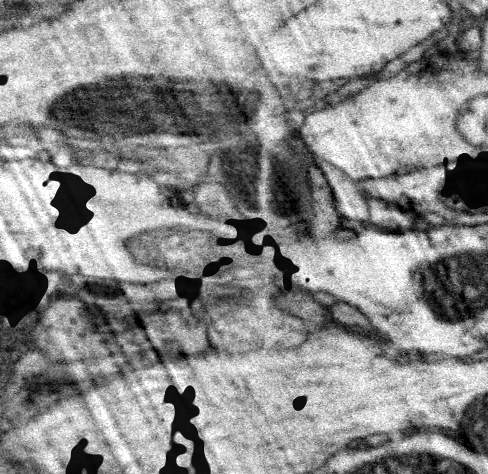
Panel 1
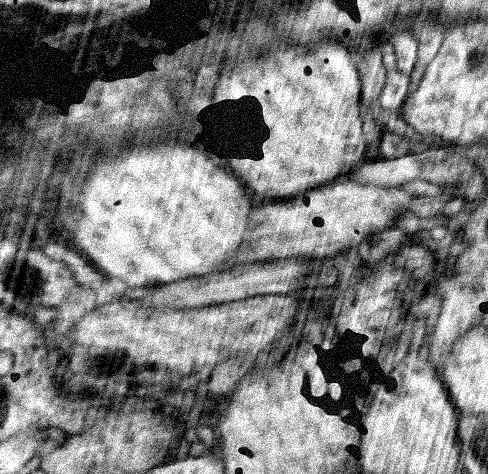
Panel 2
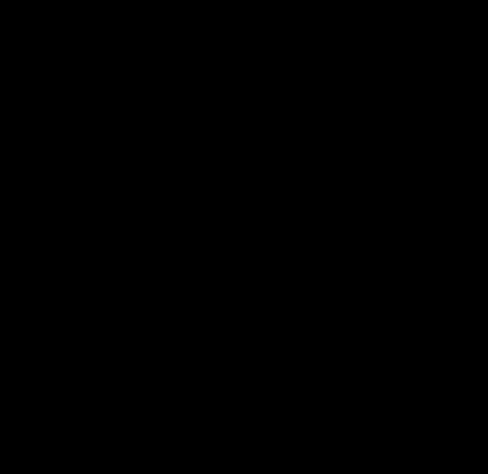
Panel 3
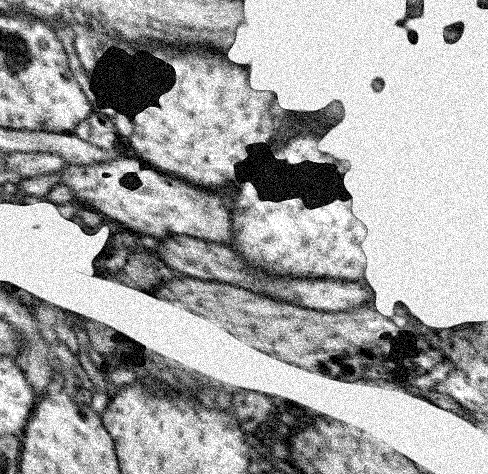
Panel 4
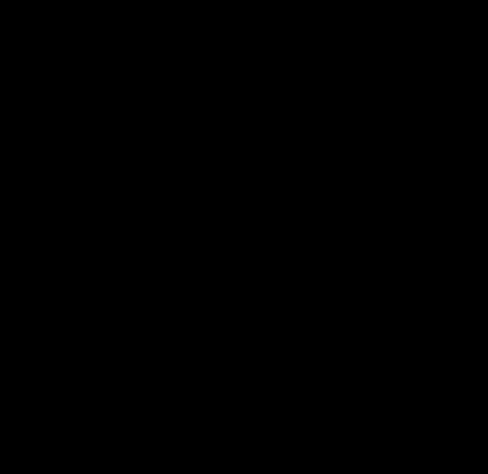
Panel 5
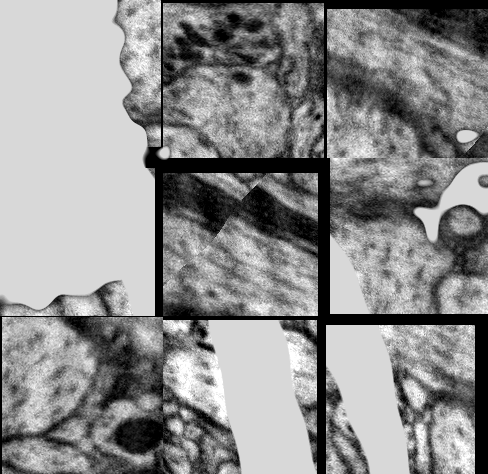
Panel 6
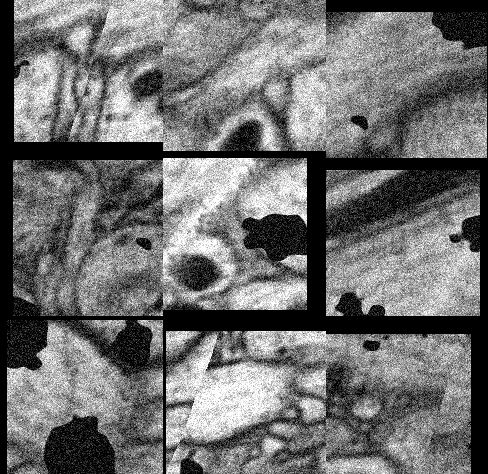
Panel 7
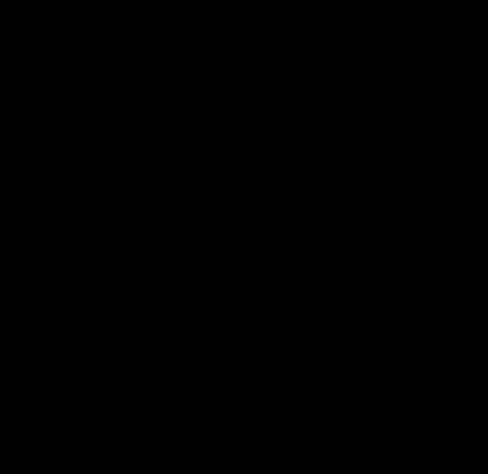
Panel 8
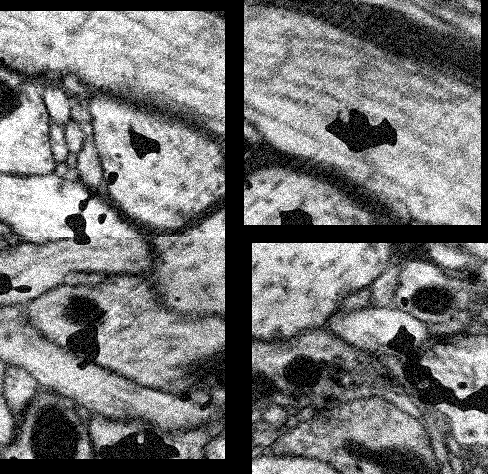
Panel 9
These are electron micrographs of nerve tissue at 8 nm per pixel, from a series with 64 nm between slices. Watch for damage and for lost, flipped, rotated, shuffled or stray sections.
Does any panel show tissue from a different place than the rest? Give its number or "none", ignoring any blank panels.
1

